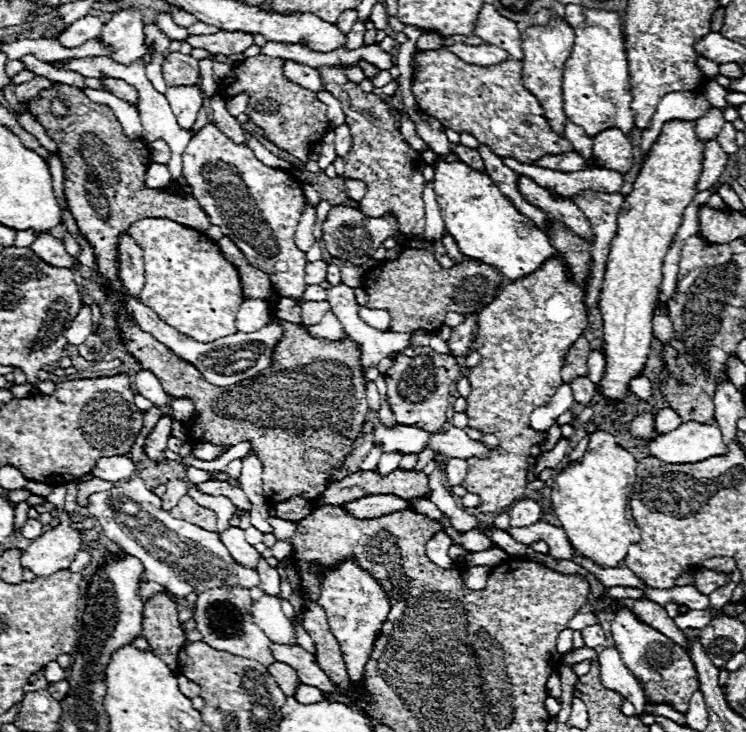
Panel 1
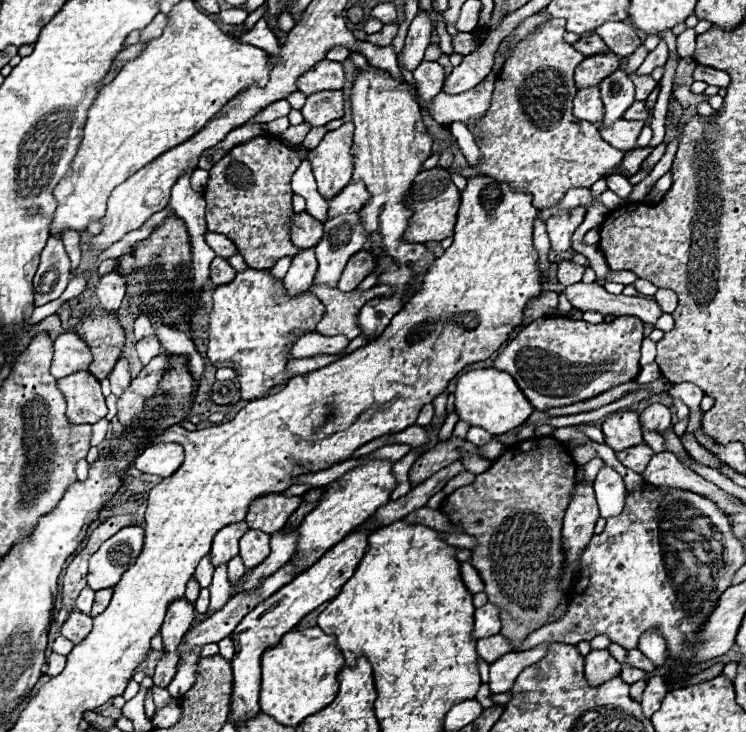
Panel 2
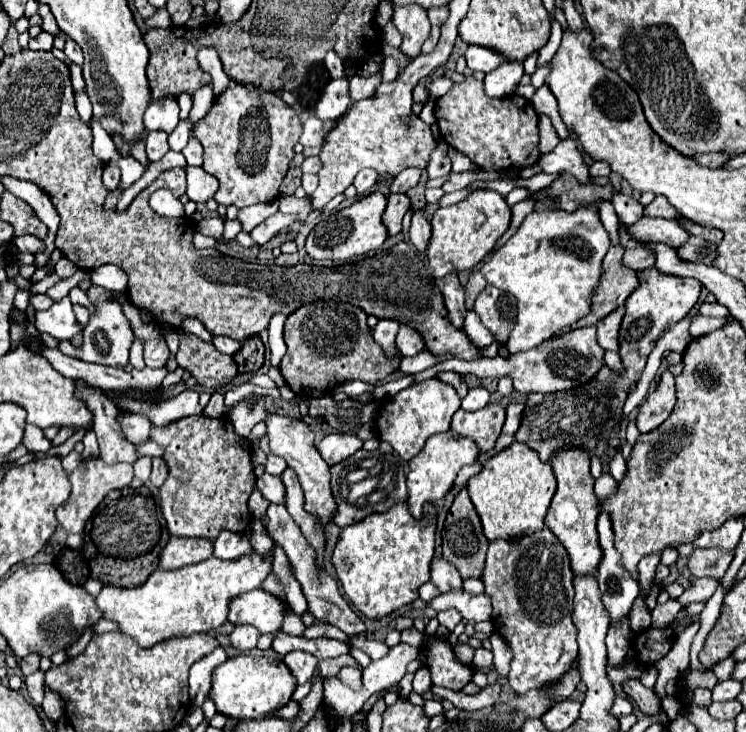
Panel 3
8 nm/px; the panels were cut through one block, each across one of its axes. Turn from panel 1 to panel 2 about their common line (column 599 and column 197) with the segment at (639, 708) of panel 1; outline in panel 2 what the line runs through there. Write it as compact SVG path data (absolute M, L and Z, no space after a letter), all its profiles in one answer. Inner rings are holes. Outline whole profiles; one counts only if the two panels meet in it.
M194 650L194 652L186 652L184 656L182 656L182 666L178 668L178 672L176 672L176 676L174 676L174 680L170 682L170 686L166 688L172 696L182 696L184 692L188 692L188 688L192 688L192 682L194 682L194 678L196 678L196 664L198 664L198 660L200 660L202 656Z

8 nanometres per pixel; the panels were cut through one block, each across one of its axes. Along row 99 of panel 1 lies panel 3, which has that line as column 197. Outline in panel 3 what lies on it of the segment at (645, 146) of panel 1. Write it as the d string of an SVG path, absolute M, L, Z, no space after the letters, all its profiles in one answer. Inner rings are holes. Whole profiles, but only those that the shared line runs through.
M218 648L216 652L204 656L202 662L198 662L198 664L192 666L192 670L190 670L190 694L192 694L192 702L196 706L202 706L204 698L210 692L214 668L218 668L220 664L224 664L226 660L228 660L226 652L222 648Z

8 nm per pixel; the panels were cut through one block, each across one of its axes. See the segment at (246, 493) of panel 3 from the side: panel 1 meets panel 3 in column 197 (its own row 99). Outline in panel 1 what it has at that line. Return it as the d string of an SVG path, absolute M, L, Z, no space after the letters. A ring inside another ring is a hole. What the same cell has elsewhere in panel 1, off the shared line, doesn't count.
M444 48L416 50L412 58L412 92L422 112L434 116L444 128L468 132L488 144L502 158L514 158L522 164L534 164L546 154L570 152L572 146L560 138L548 124L536 96L522 84L522 62L506 60L494 68L474 68Z

